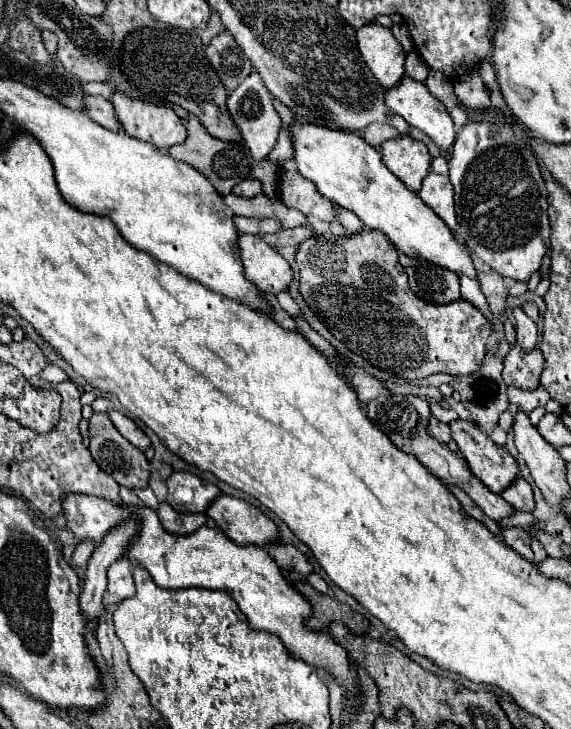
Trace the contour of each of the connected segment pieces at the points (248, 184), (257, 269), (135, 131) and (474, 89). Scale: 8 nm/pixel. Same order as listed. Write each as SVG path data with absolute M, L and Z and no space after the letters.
M243 180L233 188L233 194L237 196L245 196L245 198L253 198L261 192L261 182L259 180Z
M241 234L239 236L241 260L247 272L247 278L257 284L261 292L279 294L287 290L293 280L293 270L289 262L259 236Z
M117 92L113 96L113 106L117 110L117 118L119 118L125 134L139 138L139 140L145 140L145 142L161 148L163 152L167 152L175 144L185 142L185 138L187 138L187 128L183 124L183 118L177 116L177 112L169 106L157 106L157 104L145 102L141 98L131 98L123 92Z
M471 72L471 74L467 74L467 76L461 76L461 78L457 78L455 80L455 94L457 94L457 98L465 104L465 106L469 106L471 110L487 110L489 106L491 106L491 102L489 102L489 94L487 94L487 90L485 90L485 84L483 84L483 80L479 78L479 74L477 72Z

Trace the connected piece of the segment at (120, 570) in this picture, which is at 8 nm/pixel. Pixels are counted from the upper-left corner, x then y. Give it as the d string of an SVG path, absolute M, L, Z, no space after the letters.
M127 556L119 558L115 564L109 566L107 578L109 578L107 590L111 594L115 594L119 600L135 594L135 584L133 584L133 576L131 576L131 560Z

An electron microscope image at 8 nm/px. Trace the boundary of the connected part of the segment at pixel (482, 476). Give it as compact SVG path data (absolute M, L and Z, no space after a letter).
M455 420L449 424L451 432L453 432L453 440L459 446L459 452L465 456L471 472L495 494L503 492L505 488L509 488L517 476L519 476L519 466L517 460L507 452L505 446L497 446L485 432L481 432L481 428L475 422L467 422L467 420Z

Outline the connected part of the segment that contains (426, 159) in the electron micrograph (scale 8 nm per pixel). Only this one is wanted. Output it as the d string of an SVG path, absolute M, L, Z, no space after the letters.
M397 136L381 144L383 164L403 180L411 190L419 192L423 178L431 170L431 154L427 146L411 136Z

